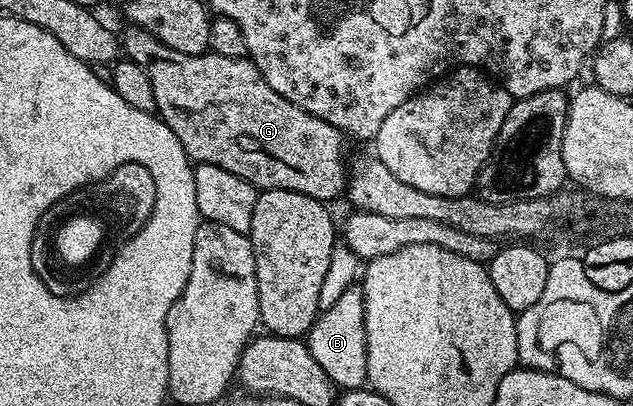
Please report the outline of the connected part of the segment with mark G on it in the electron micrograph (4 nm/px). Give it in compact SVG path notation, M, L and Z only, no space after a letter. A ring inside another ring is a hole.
M130 26L127 29L127 32L120 36L121 51L124 53L125 59L136 62L136 66L140 66L140 70L144 70L144 74L148 74L148 78L152 78L152 94L156 94L157 115L162 117L162 121L166 123L168 130L172 130L172 134L176 134L176 138L180 138L180 146L184 146L186 155L194 164L220 166L224 170L228 170L228 174L236 174L240 178L244 178L259 190L268 188L296 190L300 194L308 194L308 198L316 198L323 202L331 202L330 200L336 199L341 192L343 195L348 184L348 164L347 161L342 161L343 132L336 126L308 114L300 106L288 102L288 98L280 98L280 94L276 94L276 90L272 90L272 86L268 86L268 82L264 82L260 70L250 59L228 58L209 50L200 53L198 56L180 54L180 50L172 50L172 46L164 46L164 42L160 42L160 38L148 34L146 28Z

